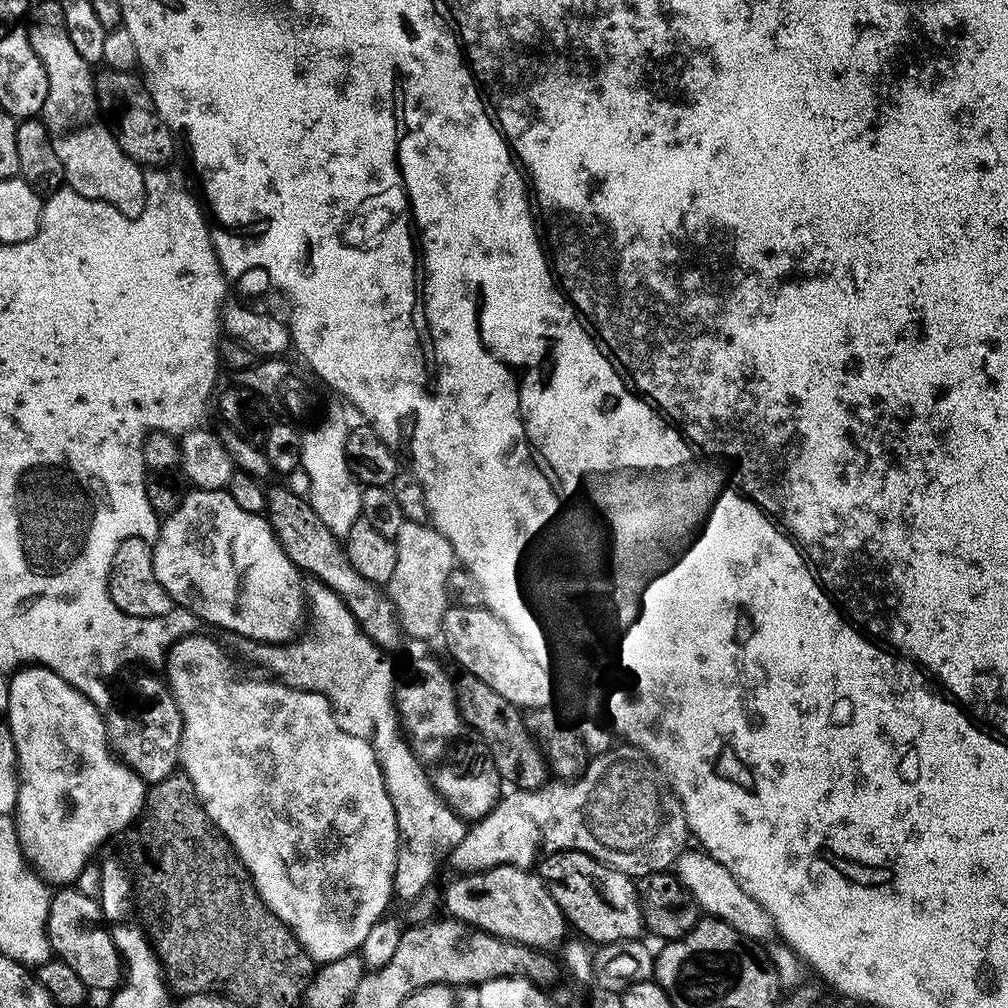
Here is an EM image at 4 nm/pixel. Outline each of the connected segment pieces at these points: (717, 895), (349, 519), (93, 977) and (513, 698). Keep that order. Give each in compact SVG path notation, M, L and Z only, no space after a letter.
M703 850L688 851L681 851L677 856L674 872L709 917L719 918L722 922L734 926L734 930L738 930L748 940L765 942L764 940L777 935L776 924L770 914L766 914L766 910L762 910L762 906L758 906L758 902L754 902L754 898L750 898L750 894L746 894L742 886L738 886L726 866L719 864Z
M332 404L321 424L304 432L302 442L302 472L308 475L308 492L312 509L326 522L337 538L350 534L350 526L354 526L360 515L360 489L356 479L352 477L350 466L346 462L346 438L350 424L344 421L344 412L338 405Z
M64 886L53 895L48 915L48 937L53 953L78 974L85 989L108 988L112 990L121 983L122 961L120 951L112 940L112 933L102 919L99 899L79 892L76 886Z
M450 606L444 612L440 636L448 652L461 664L463 671L474 678L482 678L497 694L515 708L531 710L546 708L552 701L552 676L554 672L545 661L536 660L510 634L510 626L502 622L488 608L483 606Z

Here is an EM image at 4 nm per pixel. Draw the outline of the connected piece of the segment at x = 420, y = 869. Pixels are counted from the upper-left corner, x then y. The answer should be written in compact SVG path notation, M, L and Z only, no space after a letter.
M312 582L307 585L306 608L310 613L310 624L312 620L312 636L301 635L299 638L286 644L266 644L263 642L257 642L255 640L244 640L243 643L241 643L242 646L240 648L240 652L246 659L249 660L250 663L257 664L257 666L260 668L265 668L265 670L268 671L265 673L267 673L269 677L275 678L277 681L279 681L279 683L288 684L291 686L291 688L303 688L305 692L317 692L318 694L325 696L330 702L330 706L332 707L332 712L336 716L338 726L342 726L342 730L346 730L346 734L354 734L366 742L370 742L370 746L376 755L378 766L382 770L384 785L390 794L390 802L394 806L394 814L396 815L396 825L400 831L401 846L399 852L396 853L396 873L394 874L394 882L392 883L392 887L395 895L399 897L399 899L401 896L401 898L404 900L416 900L423 894L424 887L427 886L428 879L430 879L432 876L431 870L428 869L427 862L420 857L420 852L416 848L441 848L441 850L444 851L444 854L451 853L452 849L458 846L458 842L462 842L462 838L464 837L464 833L466 831L466 822L460 815L457 814L455 810L452 809L452 807L450 807L450 805L448 805L448 803L444 801L443 798L440 797L440 792L436 789L435 784L432 783L432 777L428 775L425 765L423 763L420 765L420 760L418 757L416 757L415 750L412 749L415 747L413 747L413 745L409 743L409 741L402 735L400 717L396 715L396 697L394 695L398 687L398 676L395 676L395 674L392 673L392 664L386 657L384 657L387 655L385 655L381 648L379 648L379 646L377 646L377 644L364 633L363 629L360 628L359 622L356 621L354 614L346 606L346 602L334 590L327 588L325 584Z

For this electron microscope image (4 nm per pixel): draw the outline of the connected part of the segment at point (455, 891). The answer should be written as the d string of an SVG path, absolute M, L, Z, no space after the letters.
M503 864L497 868L486 868L483 872L457 876L460 877L444 892L449 917L528 948L553 950L565 943L564 935L570 932L570 925L544 885L543 878L535 871Z

